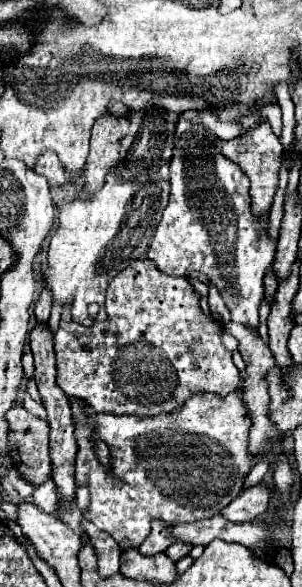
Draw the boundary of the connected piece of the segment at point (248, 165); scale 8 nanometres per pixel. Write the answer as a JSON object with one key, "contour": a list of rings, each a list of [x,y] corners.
{"contour":[[[262,122],[262,126],[256,126],[254,130],[250,130],[250,134],[242,134],[242,138],[234,138],[228,142],[216,138],[214,148],[220,154],[224,154],[226,158],[230,158],[232,162],[236,162],[242,168],[242,172],[250,178],[252,214],[260,220],[266,220],[270,214],[270,208],[272,208],[274,194],[278,190],[278,174],[282,168],[282,154],[284,154],[278,136],[274,136],[270,126],[266,126],[266,122]]]}

